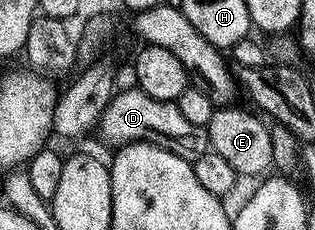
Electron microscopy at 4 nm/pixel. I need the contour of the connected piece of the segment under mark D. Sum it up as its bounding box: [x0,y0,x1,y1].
[99,89,210,164]

